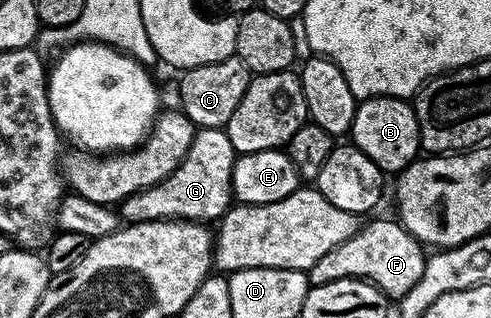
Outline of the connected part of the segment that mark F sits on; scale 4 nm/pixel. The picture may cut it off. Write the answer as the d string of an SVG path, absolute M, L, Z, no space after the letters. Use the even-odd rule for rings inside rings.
M390 219L372 220L367 227L365 224L352 238L344 241L344 245L336 245L332 253L324 253L324 257L320 257L320 261L316 261L308 273L311 284L319 287L328 281L367 279L375 283L387 297L406 295L408 289L420 281L428 255L423 244L412 237L412 233L404 230L401 223Z

